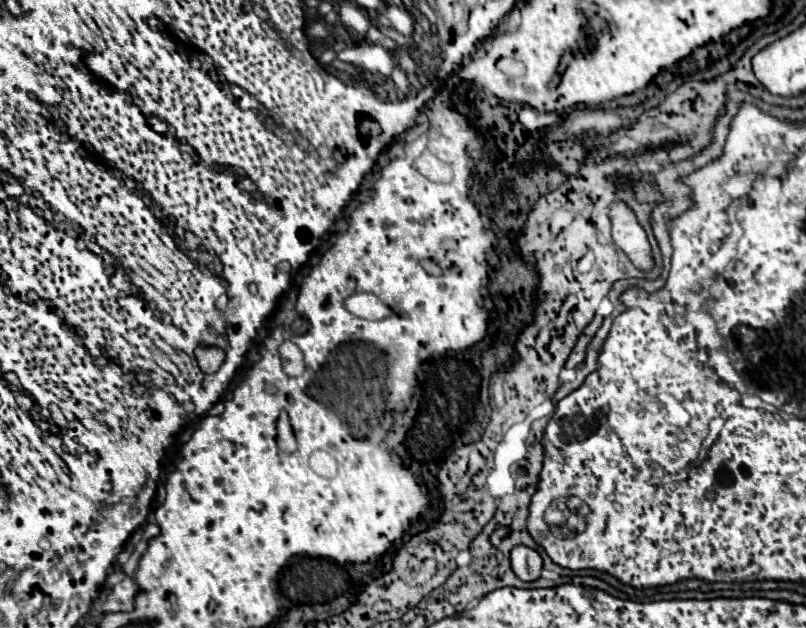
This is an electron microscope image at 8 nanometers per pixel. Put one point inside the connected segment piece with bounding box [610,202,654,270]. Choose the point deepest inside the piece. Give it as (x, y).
(628, 234)

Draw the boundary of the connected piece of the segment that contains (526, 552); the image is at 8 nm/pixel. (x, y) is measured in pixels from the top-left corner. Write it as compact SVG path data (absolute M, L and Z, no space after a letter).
M514 546L510 552L510 564L514 574L524 580L524 582L532 582L540 576L542 570L542 558L536 550L530 550L526 546Z

